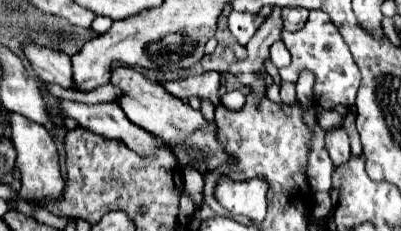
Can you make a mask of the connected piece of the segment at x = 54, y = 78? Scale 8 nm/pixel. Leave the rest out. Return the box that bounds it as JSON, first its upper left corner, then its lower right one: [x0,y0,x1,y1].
[23,40,73,88]

